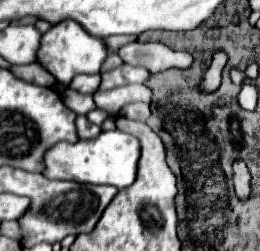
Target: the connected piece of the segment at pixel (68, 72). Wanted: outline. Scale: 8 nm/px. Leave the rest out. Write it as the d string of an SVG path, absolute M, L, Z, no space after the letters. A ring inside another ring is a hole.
M63 20L59 24L55 24L49 32L43 34L41 38L41 48L39 48L39 58L37 62L41 62L63 86L69 86L71 80L85 72L85 74L99 74L105 58L111 54L109 46L105 44L103 38L91 36L79 22L75 20Z

